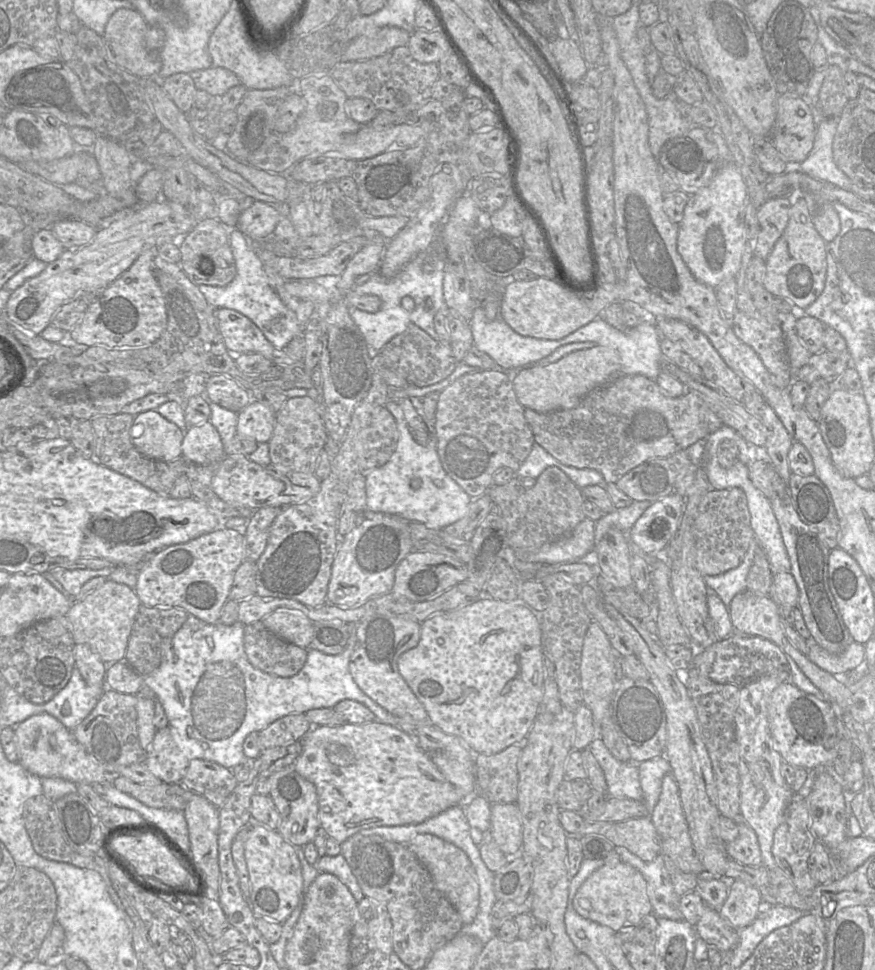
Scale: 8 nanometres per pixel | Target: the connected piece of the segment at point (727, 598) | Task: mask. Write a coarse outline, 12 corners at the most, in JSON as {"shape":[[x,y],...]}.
{"shape":[[754,536],[738,567],[704,576],[709,590],[727,607],[747,591],[746,580],[758,546]]}

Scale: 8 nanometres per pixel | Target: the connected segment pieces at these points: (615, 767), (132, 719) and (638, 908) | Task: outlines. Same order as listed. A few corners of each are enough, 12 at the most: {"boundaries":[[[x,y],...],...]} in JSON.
{"boundaries":[[[599,736],[589,750],[608,798],[643,801],[639,763],[617,760]],[[105,689],[72,731],[112,776],[142,763],[134,694]],[[622,860],[577,890],[582,917],[615,932],[653,911],[644,877]]]}

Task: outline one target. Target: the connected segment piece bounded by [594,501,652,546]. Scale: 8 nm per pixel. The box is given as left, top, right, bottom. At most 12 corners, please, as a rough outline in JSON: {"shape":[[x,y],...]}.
{"shape":[[633,501],[595,521],[595,546],[611,528],[628,532],[651,503]]}

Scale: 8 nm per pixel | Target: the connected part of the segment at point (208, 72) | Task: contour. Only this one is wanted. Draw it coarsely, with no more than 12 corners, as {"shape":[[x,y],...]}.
{"shape":[[212,66],[190,73],[198,90],[223,96],[240,84],[235,73]]}

